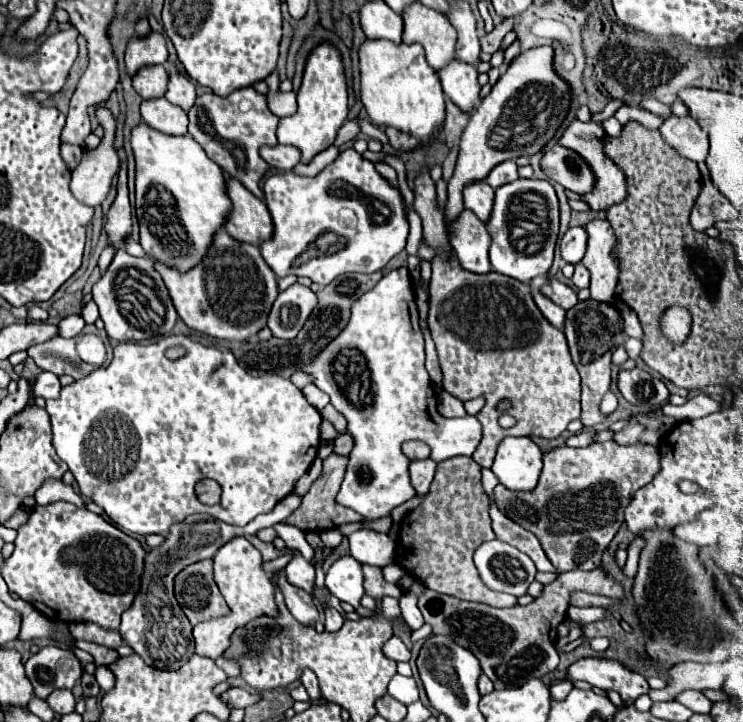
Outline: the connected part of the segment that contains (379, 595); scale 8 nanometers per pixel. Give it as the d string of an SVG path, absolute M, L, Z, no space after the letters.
M365 565L363 567L363 573L365 573L365 591L367 591L367 595L375 597L377 601L381 601L385 595L401 595L401 591L397 591L395 585L387 583L383 579L379 567Z

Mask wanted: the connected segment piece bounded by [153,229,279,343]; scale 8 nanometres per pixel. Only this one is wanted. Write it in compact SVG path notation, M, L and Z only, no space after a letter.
M225 229L215 231L209 251L191 271L181 273L161 261L153 261L153 267L163 277L183 323L215 339L241 343L257 335L257 331L265 327L267 313L279 295L277 279L271 269L267 269L259 247L233 239Z

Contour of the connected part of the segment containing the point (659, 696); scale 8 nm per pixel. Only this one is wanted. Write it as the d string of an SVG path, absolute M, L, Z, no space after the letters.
M679 663L671 671L671 679L667 687L661 690L650 689L648 695L655 703L657 701L675 701L679 693L685 689L721 689L725 681L723 665L721 663L711 663L711 665L701 665L701 663Z

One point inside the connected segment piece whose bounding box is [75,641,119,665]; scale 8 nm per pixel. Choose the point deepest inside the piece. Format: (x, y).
(103, 656)

